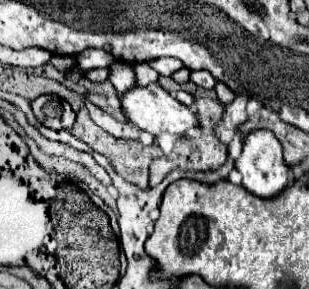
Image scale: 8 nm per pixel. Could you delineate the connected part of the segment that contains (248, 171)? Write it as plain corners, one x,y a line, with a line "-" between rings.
253,130
243,138
243,150
235,160
235,168
243,176
241,184
259,198
273,198
287,186
287,166
281,154
281,142
271,130

